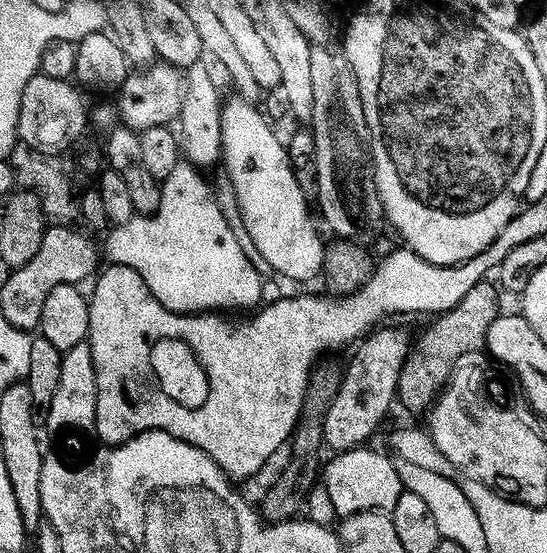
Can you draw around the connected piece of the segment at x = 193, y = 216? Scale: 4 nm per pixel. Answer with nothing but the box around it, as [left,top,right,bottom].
[105,163,265,315]

